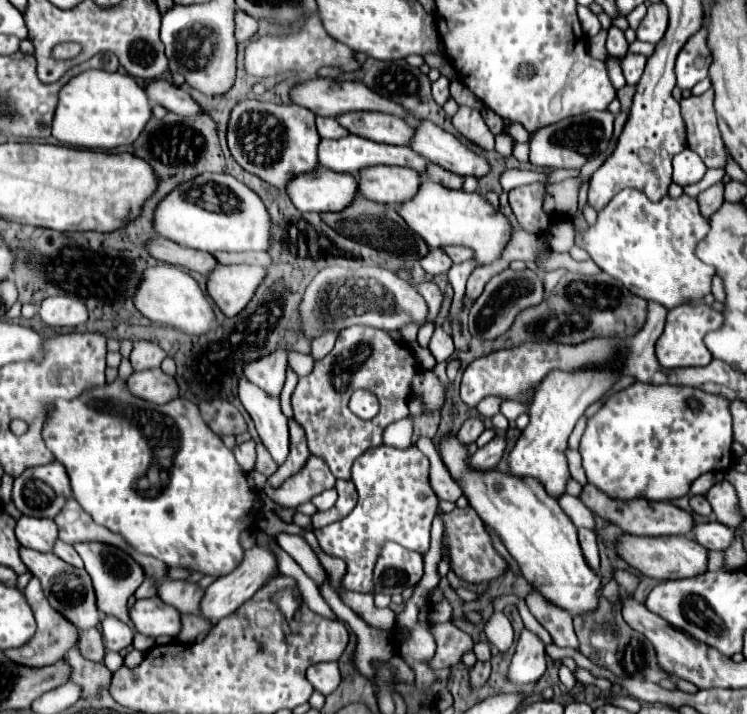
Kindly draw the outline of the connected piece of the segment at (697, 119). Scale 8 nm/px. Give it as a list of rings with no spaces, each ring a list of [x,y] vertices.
[[[710,88],[702,96],[690,96],[680,100],[682,118],[686,124],[688,146],[702,158],[706,166],[726,164],[726,148],[716,124],[714,90]]]

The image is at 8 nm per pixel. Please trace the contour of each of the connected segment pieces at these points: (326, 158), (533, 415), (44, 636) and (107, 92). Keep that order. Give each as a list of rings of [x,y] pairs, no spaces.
[[[348,134],[346,138],[338,138],[338,140],[320,140],[318,154],[320,154],[320,164],[324,168],[330,168],[334,172],[350,172],[350,174],[358,174],[360,170],[364,170],[368,166],[394,164],[394,166],[412,168],[412,170],[416,170],[416,172],[420,172],[424,176],[424,166],[426,166],[426,160],[420,154],[416,154],[412,148],[378,144],[378,142],[366,140],[366,138],[356,136],[356,134]]]
[[[548,374],[532,398],[528,412],[530,424],[522,430],[512,452],[508,454],[508,472],[514,476],[538,478],[552,498],[560,498],[570,480],[566,462],[568,436],[586,408],[594,404],[612,384],[612,378],[604,378],[604,374]]]
[[[32,576],[28,586],[24,588],[24,596],[34,612],[34,618],[36,618],[36,634],[24,644],[24,646],[18,646],[18,648],[10,648],[10,650],[4,650],[4,654],[16,662],[16,664],[22,664],[22,666],[28,666],[28,668],[42,668],[42,666],[50,666],[54,664],[58,658],[64,656],[64,650],[68,650],[68,646],[72,646],[72,642],[76,640],[76,630],[72,630],[72,626],[68,626],[68,622],[64,622],[64,618],[60,618],[60,614],[56,614],[56,610],[52,610],[48,606],[48,600],[44,598],[42,594],[42,588],[40,588],[40,582]]]
[[[88,70],[74,76],[60,90],[52,136],[58,142],[74,148],[112,150],[118,146],[134,144],[150,118],[152,104],[144,94],[144,88],[140,88],[132,76],[106,70]]]

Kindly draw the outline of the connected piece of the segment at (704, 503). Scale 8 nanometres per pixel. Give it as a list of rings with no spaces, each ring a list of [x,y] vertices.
[[[692,496],[690,498],[690,506],[694,512],[702,514],[702,516],[710,516],[712,514],[712,506],[708,504],[708,500],[704,496]]]

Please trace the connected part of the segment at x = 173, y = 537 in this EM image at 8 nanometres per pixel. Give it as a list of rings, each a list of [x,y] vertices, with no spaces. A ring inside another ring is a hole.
[[[118,378],[116,382],[106,384],[104,388],[94,388],[90,392],[84,392],[80,398],[76,398],[76,402],[56,402],[56,410],[44,426],[46,446],[52,450],[56,460],[64,464],[64,468],[70,476],[70,482],[72,482],[72,494],[74,494],[76,502],[94,518],[94,522],[106,526],[114,534],[120,534],[136,552],[156,556],[168,568],[186,568],[188,572],[200,572],[200,574],[212,576],[212,578],[222,578],[222,576],[230,574],[244,558],[244,548],[240,544],[240,534],[250,528],[248,518],[250,518],[250,510],[254,508],[254,500],[256,500],[256,492],[248,486],[244,470],[236,462],[234,454],[224,446],[224,442],[200,418],[200,412],[198,412],[196,404],[192,404],[184,398],[176,398],[168,404],[158,406],[158,404],[152,404],[152,402],[132,398],[132,394],[128,394],[124,390],[124,386],[126,384]]]

